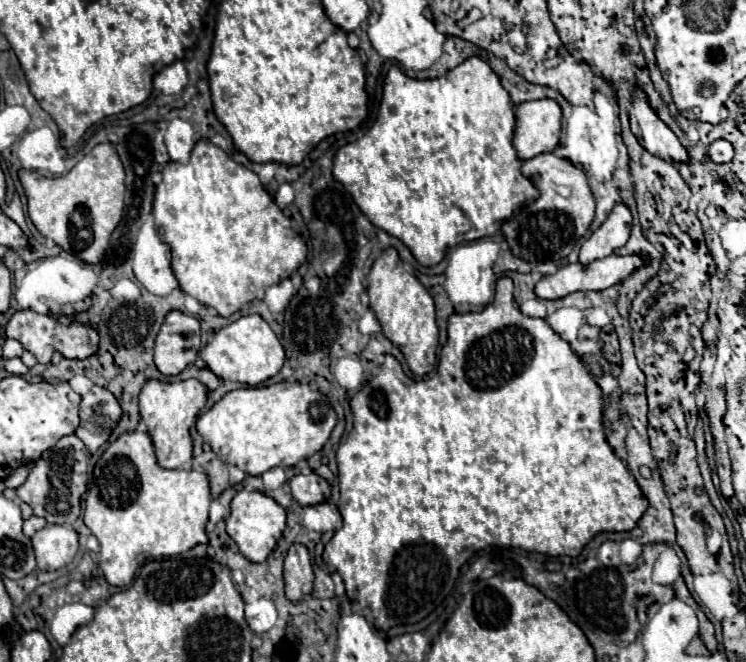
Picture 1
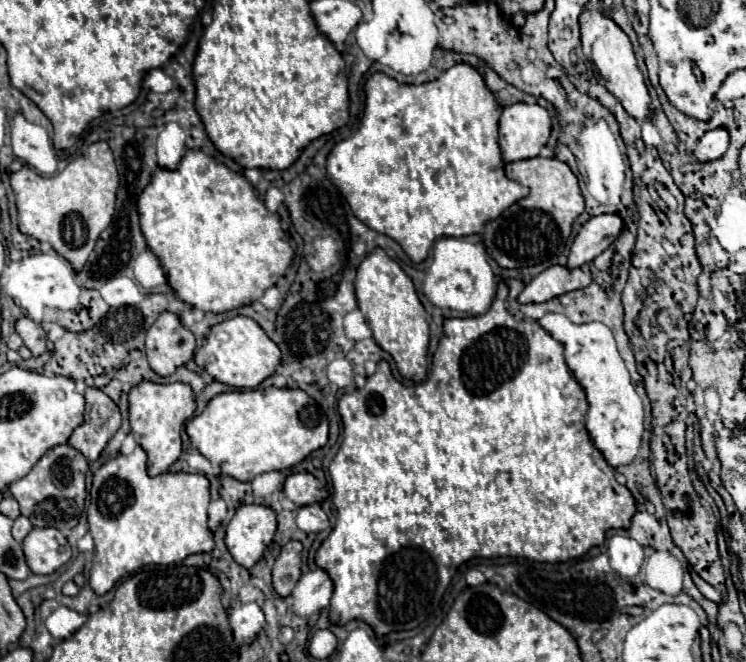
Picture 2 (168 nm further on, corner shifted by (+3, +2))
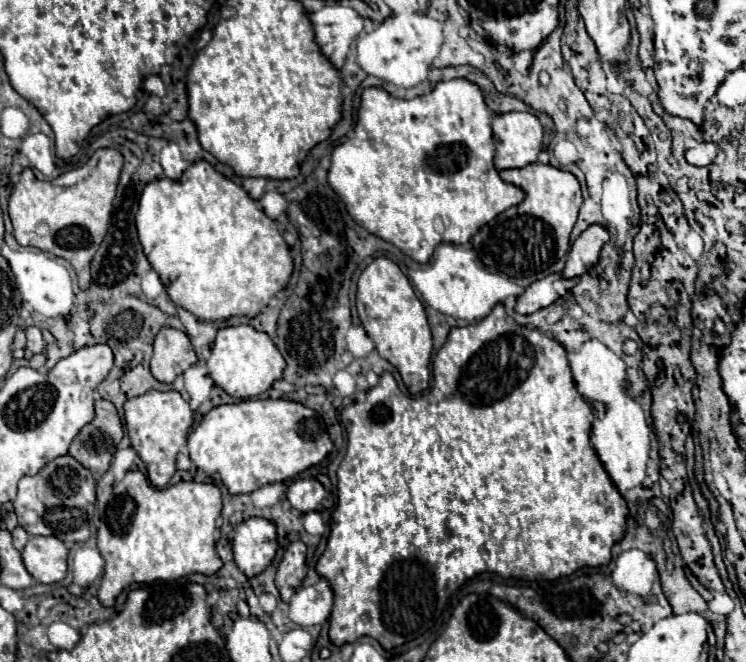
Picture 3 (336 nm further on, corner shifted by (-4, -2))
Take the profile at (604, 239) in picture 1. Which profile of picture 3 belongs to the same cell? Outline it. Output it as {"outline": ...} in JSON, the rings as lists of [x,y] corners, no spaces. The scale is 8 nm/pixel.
{"outline":[[[593,224],[589,226],[571,246],[569,250],[569,258],[567,264],[563,268],[563,278],[579,278],[583,274],[587,274],[587,270],[597,264],[599,252],[605,246],[605,242],[609,240],[609,230],[601,224]]]}

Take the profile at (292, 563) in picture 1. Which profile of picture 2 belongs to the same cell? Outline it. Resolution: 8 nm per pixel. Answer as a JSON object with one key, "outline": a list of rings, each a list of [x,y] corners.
{"outline":[[[290,540],[282,548],[272,568],[272,586],[282,598],[290,596],[294,584],[298,582],[300,562],[302,562],[302,544],[298,540]]]}

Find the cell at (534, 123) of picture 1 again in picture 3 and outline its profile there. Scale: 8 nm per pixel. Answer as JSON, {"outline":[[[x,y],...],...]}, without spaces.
{"outline":[[[507,112],[495,116],[493,138],[497,138],[495,168],[523,168],[537,162],[543,150],[543,124],[531,112]]]}

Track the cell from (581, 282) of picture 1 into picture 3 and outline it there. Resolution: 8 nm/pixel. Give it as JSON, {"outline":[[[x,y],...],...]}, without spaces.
{"outline":[[[549,274],[543,280],[535,280],[517,298],[515,310],[519,314],[533,314],[533,312],[537,312],[537,310],[541,310],[545,306],[551,306],[557,298],[565,296],[575,284],[577,284],[577,278],[567,280],[561,274]]]}

